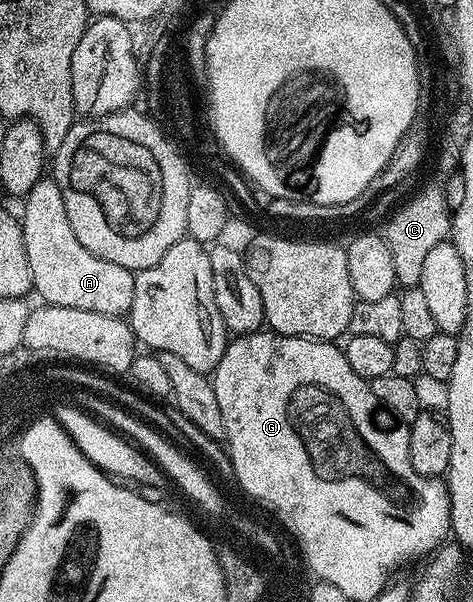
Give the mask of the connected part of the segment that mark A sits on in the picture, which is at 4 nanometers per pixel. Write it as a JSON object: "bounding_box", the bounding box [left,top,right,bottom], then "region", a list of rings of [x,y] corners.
{"bounding_box":[20,179,135,318],"region":[[[53,179],[38,181],[36,187],[28,191],[23,205],[26,206],[20,212],[20,220],[28,267],[34,280],[33,292],[38,292],[41,300],[48,305],[80,307],[80,311],[125,318],[132,307],[135,274],[92,255],[92,251],[76,239],[76,231],[72,231],[72,223],[68,223],[64,195],[60,195],[57,183]]]}

